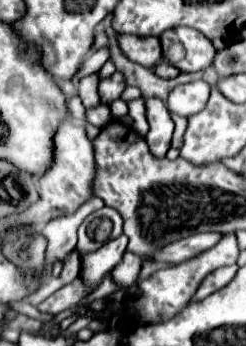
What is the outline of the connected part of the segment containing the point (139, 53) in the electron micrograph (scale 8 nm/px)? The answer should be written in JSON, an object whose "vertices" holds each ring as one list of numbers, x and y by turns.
{"vertices":[[119,35,119,43,123,53,143,65,143,67,155,67,163,59,161,39,159,37,131,37,131,35]]}

